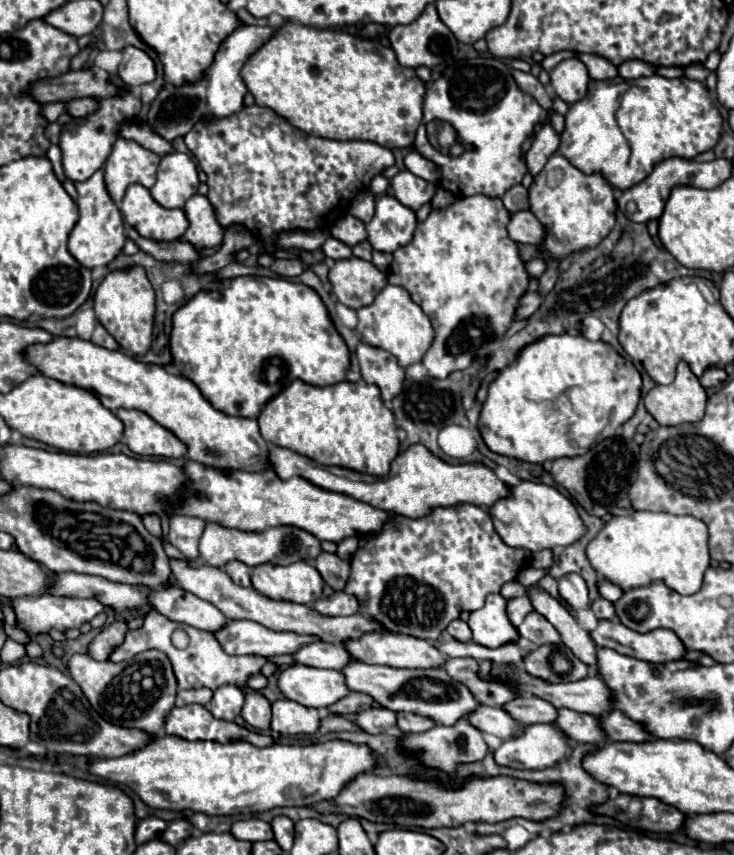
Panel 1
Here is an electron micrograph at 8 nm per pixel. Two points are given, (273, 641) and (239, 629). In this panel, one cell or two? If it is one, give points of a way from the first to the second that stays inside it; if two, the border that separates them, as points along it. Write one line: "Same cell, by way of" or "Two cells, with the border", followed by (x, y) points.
Same cell, by way of (256, 636)

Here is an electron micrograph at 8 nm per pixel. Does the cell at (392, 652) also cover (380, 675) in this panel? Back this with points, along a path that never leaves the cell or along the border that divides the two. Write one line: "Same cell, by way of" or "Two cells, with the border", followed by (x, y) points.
Two cells, with the border (352, 661), (357, 660), (358, 662), (364, 662), (364, 664), (389, 666), (390, 668), (397, 669), (428, 669), (440, 667)

